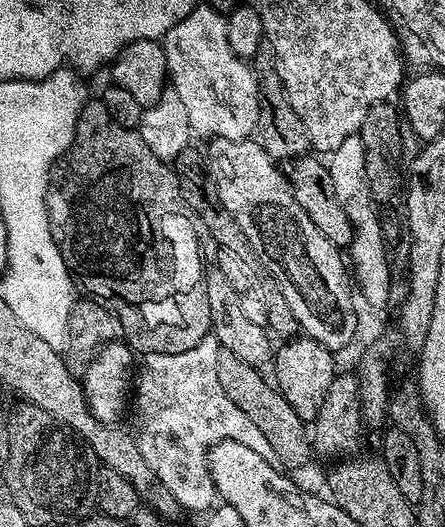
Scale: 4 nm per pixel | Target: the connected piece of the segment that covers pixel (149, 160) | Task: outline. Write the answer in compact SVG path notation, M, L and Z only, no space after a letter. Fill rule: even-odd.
M87 101L82 104L82 111L76 121L74 140L64 155L54 162L50 169L50 180L46 190L46 208L48 221L52 229L52 237L68 265L71 275L80 284L87 296L99 301L105 301L112 308L114 316L120 321L122 335L130 350L142 355L152 353L184 353L184 349L192 349L194 343L207 338L211 334L211 324L208 301L205 297L204 270L202 271L202 251L198 248L198 231L195 220L188 214L188 208L182 190L178 173L167 160L156 157L148 145L144 145L142 136L132 127L120 125L120 121L112 121L112 113L101 101Z

